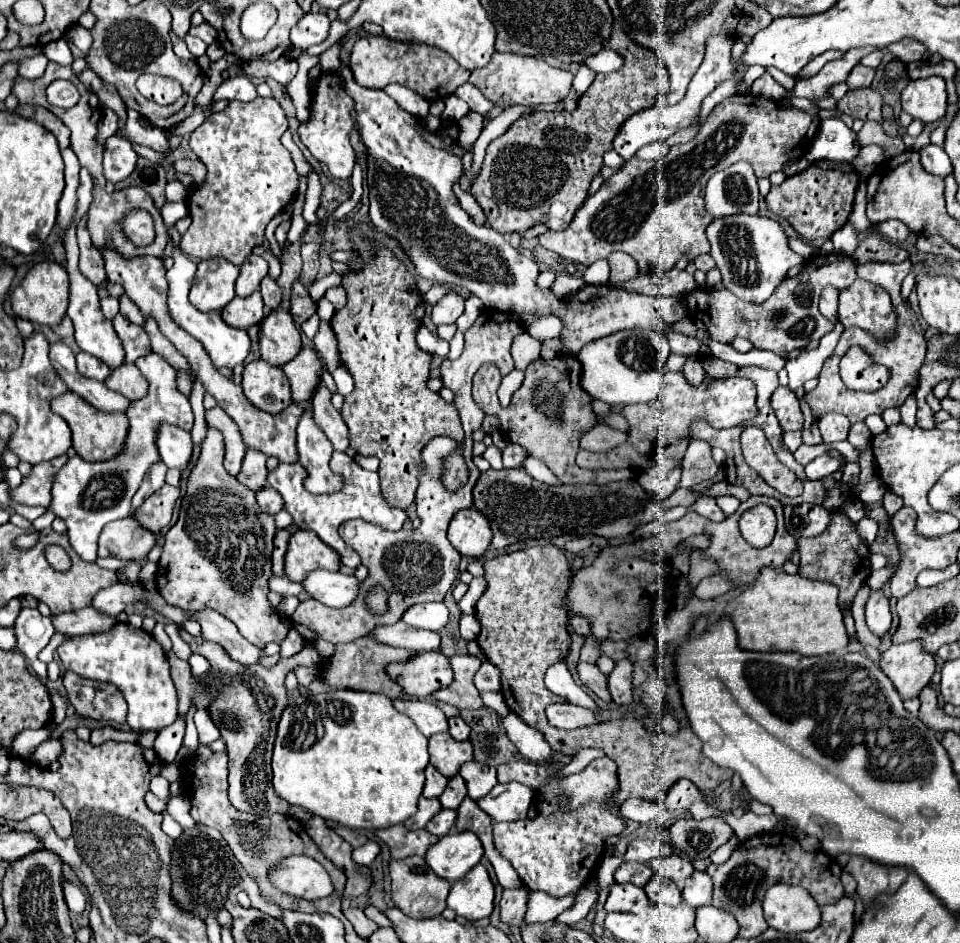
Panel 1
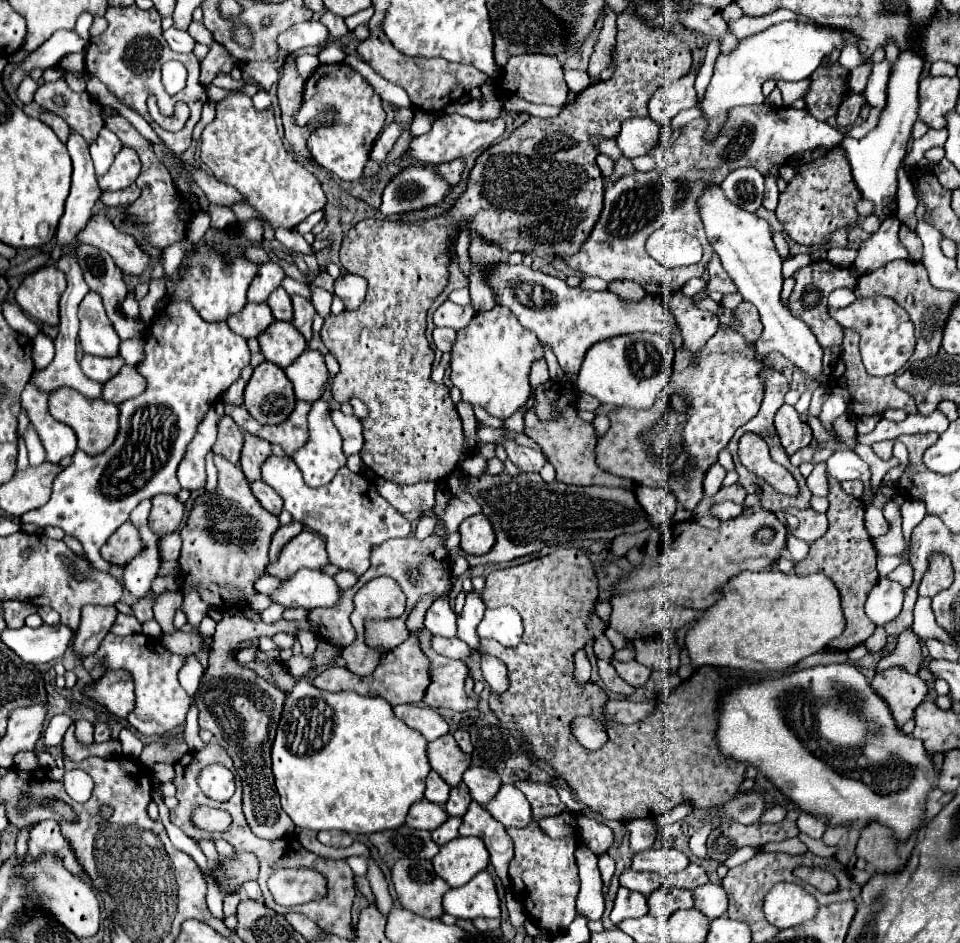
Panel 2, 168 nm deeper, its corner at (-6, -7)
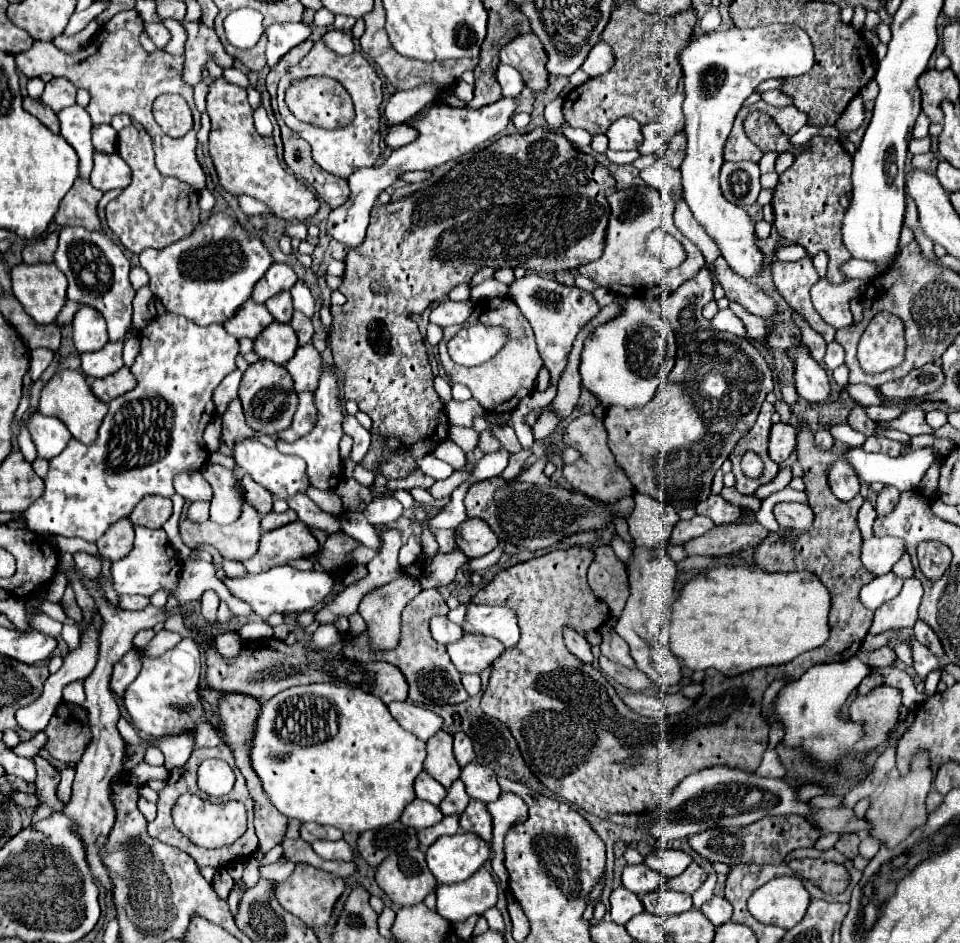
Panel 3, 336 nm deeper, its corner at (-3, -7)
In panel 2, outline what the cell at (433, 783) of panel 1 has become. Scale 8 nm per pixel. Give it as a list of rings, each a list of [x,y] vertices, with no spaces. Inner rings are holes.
[[[429,772],[429,776],[425,778],[425,798],[427,800],[431,800],[431,802],[435,802],[435,804],[439,804],[439,806],[443,806],[445,802],[447,802],[447,798],[449,798],[449,790],[451,790],[451,786],[437,774],[437,772]]]

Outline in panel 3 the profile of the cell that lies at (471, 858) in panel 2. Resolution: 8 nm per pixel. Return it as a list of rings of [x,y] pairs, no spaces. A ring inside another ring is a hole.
[[[476,834],[442,836],[426,850],[426,862],[430,872],[440,884],[452,884],[456,880],[470,878],[490,856],[488,844]]]

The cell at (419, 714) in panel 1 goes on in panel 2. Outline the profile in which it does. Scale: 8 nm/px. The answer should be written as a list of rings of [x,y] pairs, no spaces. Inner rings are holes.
[[[401,704],[401,706],[393,706],[393,712],[409,728],[421,732],[429,742],[449,732],[447,722],[433,708],[425,708],[417,704]]]

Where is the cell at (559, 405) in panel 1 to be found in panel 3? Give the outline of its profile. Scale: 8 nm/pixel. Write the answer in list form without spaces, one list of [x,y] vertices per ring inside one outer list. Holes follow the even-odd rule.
[[[593,413],[584,414],[575,420],[572,420],[566,430],[564,430],[564,444],[572,446],[580,452],[580,458],[574,464],[566,464],[562,468],[566,482],[586,494],[586,496],[594,496],[600,502],[612,502],[612,500],[620,500],[624,496],[632,496],[634,494],[634,486],[632,482],[626,478],[626,474],[618,468],[608,444],[606,444],[606,436],[604,436],[604,424],[602,419],[596,418]]]

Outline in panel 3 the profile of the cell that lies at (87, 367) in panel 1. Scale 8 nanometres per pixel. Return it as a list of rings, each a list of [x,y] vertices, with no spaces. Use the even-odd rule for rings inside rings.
[[[132,326],[130,332],[128,332],[128,336],[124,340],[108,342],[98,352],[84,352],[84,354],[80,354],[84,376],[88,376],[90,380],[94,380],[94,378],[106,378],[106,376],[114,374],[118,368],[122,368],[124,366],[124,362],[122,362],[122,346],[124,346],[124,342],[128,338],[134,338],[134,336],[136,336],[136,330]]]

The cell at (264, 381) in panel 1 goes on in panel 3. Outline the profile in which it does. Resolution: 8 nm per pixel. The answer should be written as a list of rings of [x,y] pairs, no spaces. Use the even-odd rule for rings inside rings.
[[[258,360],[256,364],[250,364],[248,370],[242,376],[238,398],[244,406],[244,416],[250,428],[254,428],[260,434],[278,434],[280,430],[286,430],[292,422],[292,416],[296,412],[298,396],[294,392],[294,382],[284,366],[278,366],[270,360]]]

